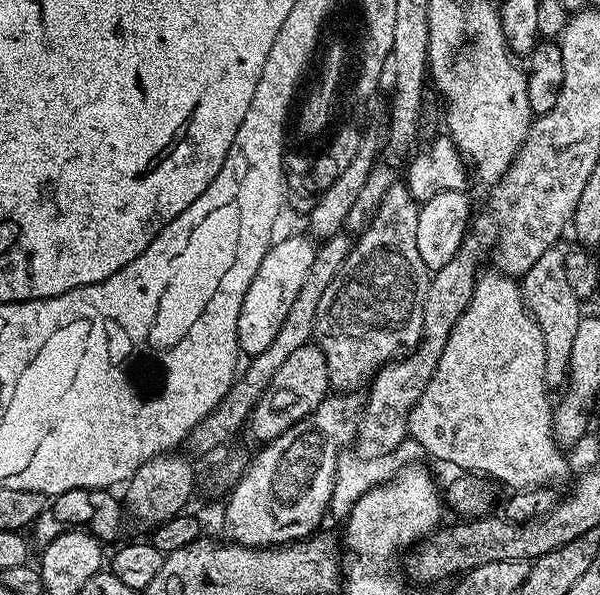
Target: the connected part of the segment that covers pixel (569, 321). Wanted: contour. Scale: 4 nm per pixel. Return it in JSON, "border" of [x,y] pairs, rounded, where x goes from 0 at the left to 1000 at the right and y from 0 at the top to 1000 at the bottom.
{"border":[[[935,415],[905,422],[905,429],[898,429],[892,449],[885,449],[885,455],[878,455],[865,472],[865,479],[868,479],[867,504],[875,508],[883,533],[905,556],[908,618],[915,624],[922,624],[922,620],[947,622],[952,576],[958,576],[958,556],[972,531],[970,508],[958,496],[958,489],[952,489],[952,482],[945,476],[942,427],[943,420]]]}

